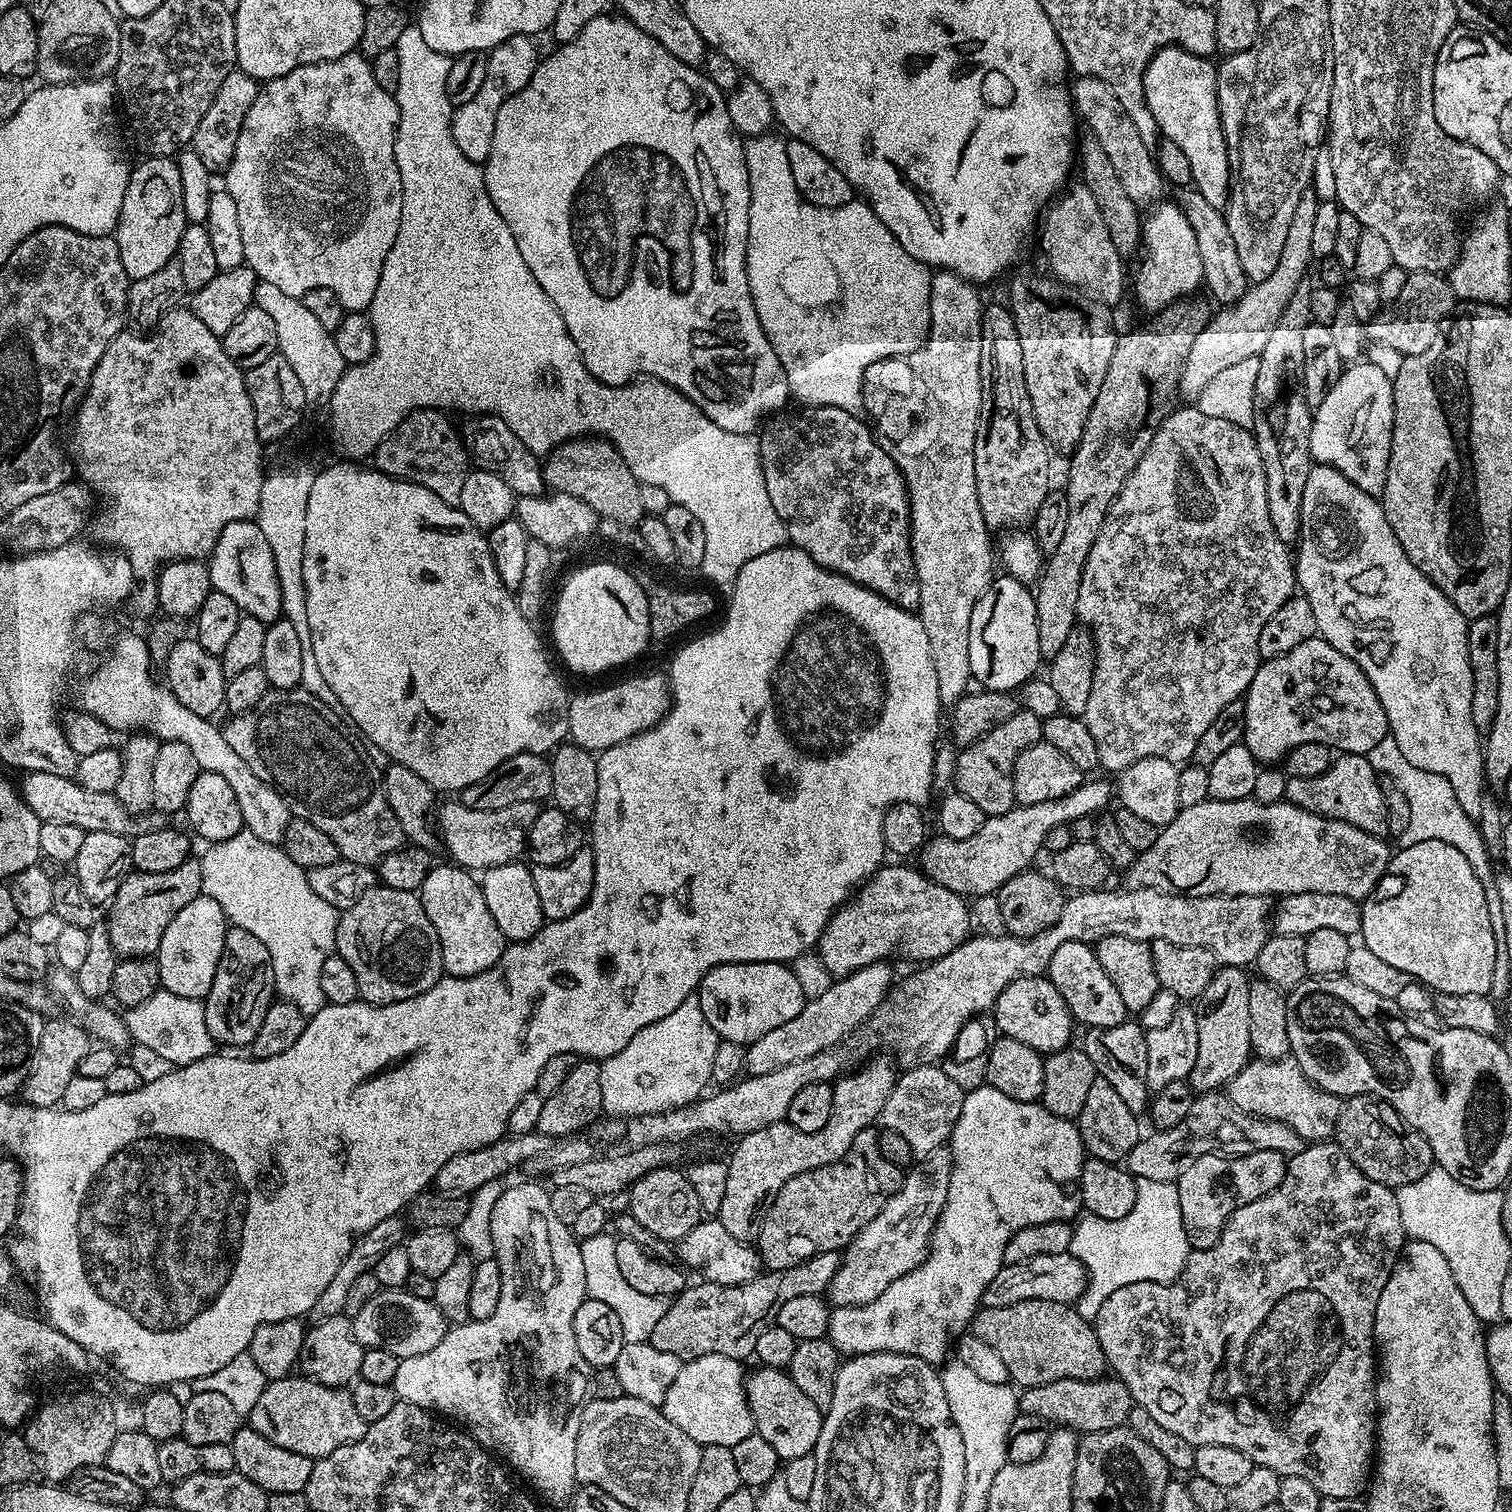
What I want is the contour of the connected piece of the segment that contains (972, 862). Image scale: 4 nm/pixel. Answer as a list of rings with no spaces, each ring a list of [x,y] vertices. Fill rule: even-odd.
[[[1096,778],[1085,779],[1074,790],[1070,790],[1070,794],[1062,794],[1062,798],[1054,798],[1050,802],[1017,806],[1001,816],[989,816],[985,819],[982,830],[978,830],[978,834],[970,838],[955,840],[940,834],[937,835],[937,840],[929,839],[918,856],[924,875],[931,878],[936,884],[941,884],[946,890],[965,898],[996,893],[1006,882],[1010,882],[1010,878],[1014,878],[1019,872],[1029,871],[1033,867],[1032,859],[1038,854],[1041,855],[1046,834],[1054,826],[1071,825],[1078,818],[1095,817],[1107,809],[1104,807],[1114,800],[1113,785],[1107,784],[1104,780],[1092,779]]]

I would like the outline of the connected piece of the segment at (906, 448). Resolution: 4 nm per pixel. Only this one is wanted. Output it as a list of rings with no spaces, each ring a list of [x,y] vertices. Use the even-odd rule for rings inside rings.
[[[933,271],[928,334],[923,344],[905,356],[874,362],[864,371],[863,411],[872,415],[870,424],[876,440],[894,458],[908,484],[910,546],[920,595],[918,615],[930,641],[930,658],[934,658],[934,674],[938,674],[938,698],[944,706],[955,706],[969,691],[970,614],[974,614],[978,598],[986,594],[994,579],[994,544],[988,541],[990,530],[978,506],[974,478],[974,438],[982,406],[982,303],[976,292],[979,292],[977,285],[958,274]]]

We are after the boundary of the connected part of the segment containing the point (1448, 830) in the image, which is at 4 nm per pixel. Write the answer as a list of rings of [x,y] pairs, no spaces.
[[[1386,735],[1382,738],[1382,742],[1378,742],[1378,746],[1374,746],[1374,750],[1366,753],[1370,766],[1380,776],[1388,776],[1398,786],[1398,790],[1402,790],[1402,794],[1406,794],[1406,802],[1410,806],[1410,826],[1406,826],[1406,830],[1398,837],[1400,848],[1409,848],[1418,842],[1426,842],[1427,840],[1437,840],[1438,842],[1446,842],[1450,846],[1454,846],[1454,850],[1462,850],[1462,854],[1466,854],[1466,862],[1470,862],[1470,866],[1474,866],[1474,874],[1478,874],[1478,878],[1482,882],[1482,890],[1486,894],[1486,902],[1490,906],[1495,906],[1498,902],[1498,886],[1496,885],[1496,872],[1492,868],[1490,853],[1484,845],[1484,839],[1480,834],[1477,821],[1471,820],[1466,814],[1466,810],[1462,810],[1462,806],[1458,803],[1458,798],[1454,794],[1454,786],[1446,786],[1442,784],[1440,792],[1432,794],[1432,792],[1424,792],[1424,790],[1416,790],[1416,788],[1408,788],[1408,774],[1412,774],[1410,770],[1410,762],[1402,755],[1402,750],[1398,750],[1398,742],[1394,742],[1392,735]]]

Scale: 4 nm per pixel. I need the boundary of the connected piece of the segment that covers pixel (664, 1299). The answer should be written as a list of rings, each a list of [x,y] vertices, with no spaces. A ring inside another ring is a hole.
[[[607,1231],[597,1236],[586,1237],[579,1241],[582,1254],[582,1270],[586,1270],[587,1299],[606,1302],[614,1314],[618,1314],[618,1322],[622,1322],[622,1334],[625,1344],[649,1343],[654,1334],[654,1326],[666,1315],[670,1300],[667,1296],[651,1296],[634,1290],[626,1278],[622,1278],[622,1270],[618,1270],[618,1258],[614,1254],[617,1237]]]

